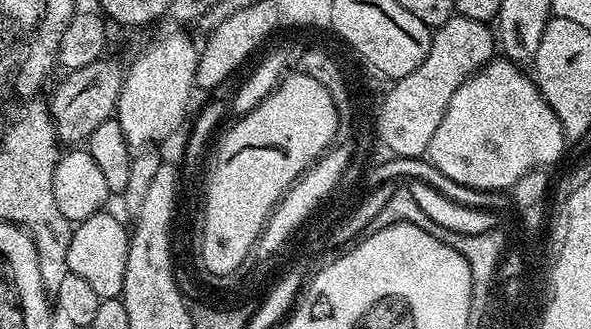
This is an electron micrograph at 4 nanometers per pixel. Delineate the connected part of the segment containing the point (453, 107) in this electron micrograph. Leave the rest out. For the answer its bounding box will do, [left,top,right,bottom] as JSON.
[427,58,565,194]

